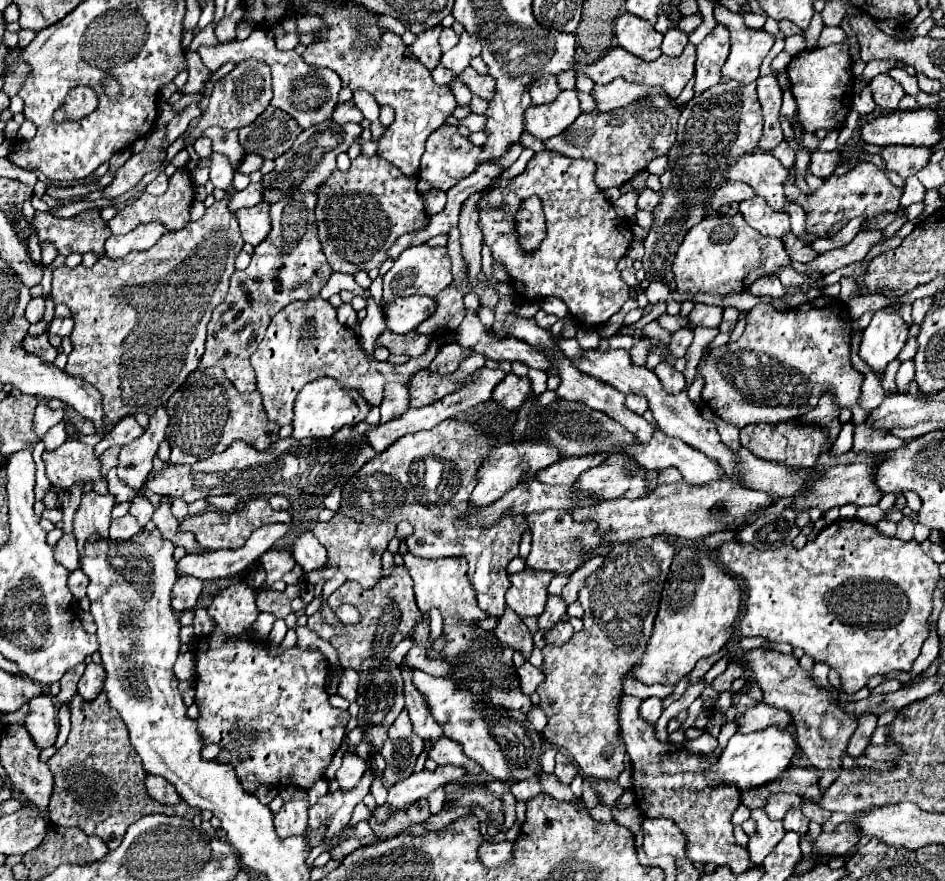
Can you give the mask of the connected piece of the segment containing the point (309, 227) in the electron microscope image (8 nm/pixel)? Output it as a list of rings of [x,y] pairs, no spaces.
[[[292,192],[270,206],[272,232],[268,234],[268,240],[254,248],[250,266],[246,270],[236,270],[232,274],[226,300],[212,312],[202,364],[224,368],[226,378],[232,380],[238,392],[256,390],[256,374],[250,366],[250,356],[256,352],[274,314],[292,300],[316,296],[332,274],[318,240],[314,218],[316,202],[316,192]]]

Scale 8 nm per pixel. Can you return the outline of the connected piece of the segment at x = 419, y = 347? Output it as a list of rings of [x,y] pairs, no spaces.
[[[384,330],[378,338],[376,344],[388,348],[392,354],[406,354],[410,358],[416,358],[420,354],[426,352],[430,338],[428,336],[420,336],[416,332],[408,332],[408,334],[394,334]]]

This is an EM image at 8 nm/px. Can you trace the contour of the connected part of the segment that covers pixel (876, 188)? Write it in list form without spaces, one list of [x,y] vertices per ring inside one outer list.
[[[858,162],[852,172],[844,174],[844,176],[830,176],[828,180],[824,180],[824,186],[818,190],[812,190],[810,194],[802,192],[796,184],[796,170],[794,166],[790,168],[790,176],[784,184],[784,196],[788,200],[792,200],[794,204],[802,206],[806,212],[806,232],[818,236],[818,238],[830,238],[830,230],[834,224],[838,222],[848,222],[852,218],[862,218],[864,222],[876,218],[878,214],[884,212],[896,212],[898,204],[900,204],[900,196],[902,190],[894,188],[886,176],[884,170],[880,170],[874,164],[868,162]]]

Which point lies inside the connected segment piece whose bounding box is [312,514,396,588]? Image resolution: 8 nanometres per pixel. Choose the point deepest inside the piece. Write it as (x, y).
(357, 548)

